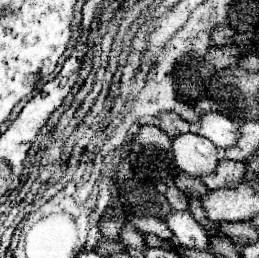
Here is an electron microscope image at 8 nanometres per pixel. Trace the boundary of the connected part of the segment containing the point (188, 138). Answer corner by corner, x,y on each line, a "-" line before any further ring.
186,132
172,138
172,154
178,168
190,176
200,176
216,170
220,150
198,134

